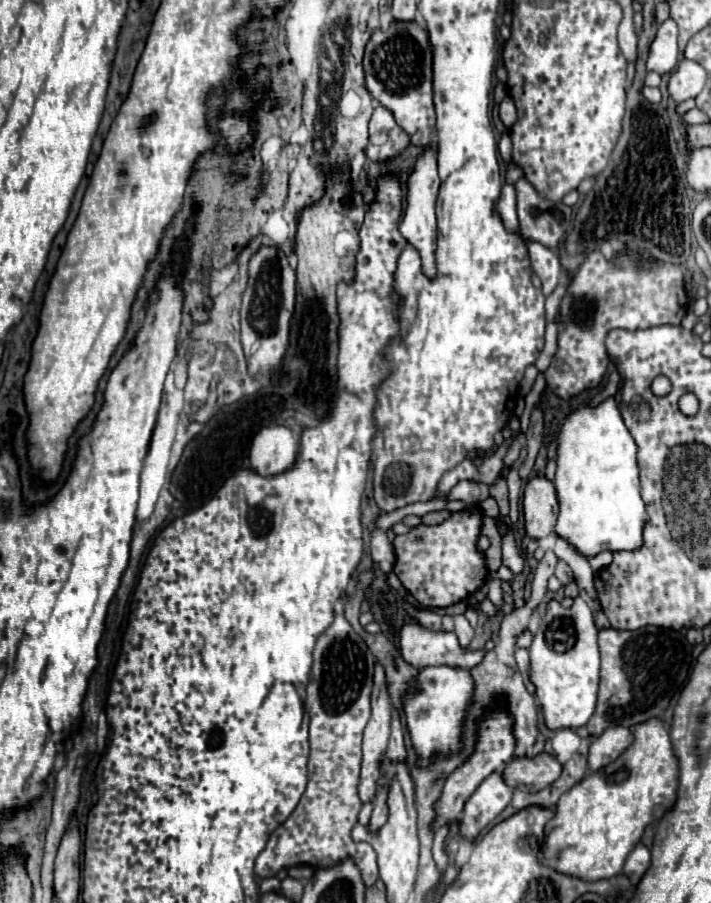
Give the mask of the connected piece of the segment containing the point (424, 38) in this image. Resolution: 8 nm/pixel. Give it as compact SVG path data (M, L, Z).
M392 20L386 30L376 28L366 44L362 66L366 74L366 90L374 100L378 100L386 110L392 112L398 126L410 136L410 144L418 148L432 146L436 138L436 112L432 104L432 50L426 30L418 22L400 20Z

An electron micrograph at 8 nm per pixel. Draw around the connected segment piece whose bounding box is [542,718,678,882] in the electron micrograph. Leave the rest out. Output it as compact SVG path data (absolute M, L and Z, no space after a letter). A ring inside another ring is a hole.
M650 718L636 724L632 728L632 736L632 744L618 756L618 760L608 764L604 770L586 776L572 790L562 794L556 806L556 816L546 824L546 846L542 854L546 866L592 882L612 878L622 872L622 864L640 842L644 828L658 822L674 806L678 788L678 760L674 756L666 724L660 718Z

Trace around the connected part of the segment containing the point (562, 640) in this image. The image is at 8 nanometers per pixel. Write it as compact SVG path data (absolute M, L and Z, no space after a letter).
M580 596L574 598L572 608L562 608L558 600L550 600L546 604L546 614L542 618L540 630L536 632L528 652L532 662L530 678L536 684L536 696L540 698L544 720L550 730L586 726L586 722L594 714L600 684L600 656L596 634L598 630L592 620L592 610Z

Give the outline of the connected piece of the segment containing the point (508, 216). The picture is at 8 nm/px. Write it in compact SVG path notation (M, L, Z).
M504 184L498 204L496 204L496 212L502 220L502 224L506 226L508 232L520 234L520 226L518 226L518 218L516 218L516 192L514 192L514 184Z

